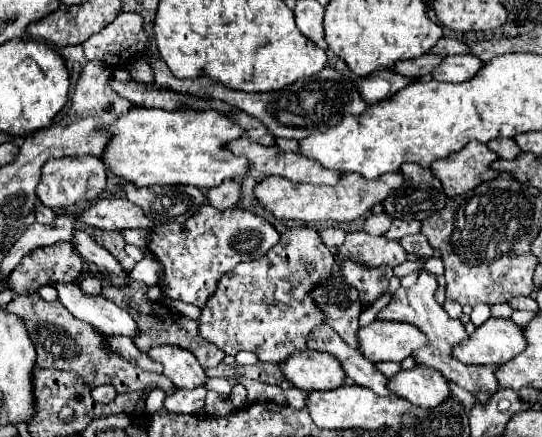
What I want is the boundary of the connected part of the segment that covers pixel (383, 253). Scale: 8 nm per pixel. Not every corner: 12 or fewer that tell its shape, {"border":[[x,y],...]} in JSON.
{"border":[[365,231],[347,233],[337,249],[369,267],[397,267],[407,259],[399,241]]}

